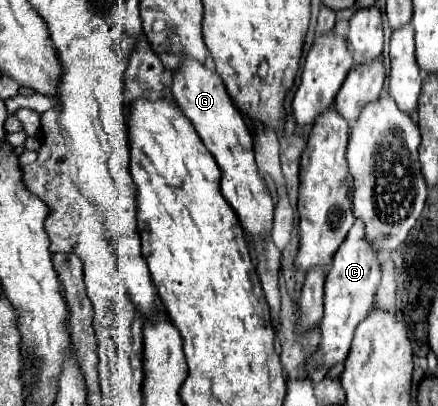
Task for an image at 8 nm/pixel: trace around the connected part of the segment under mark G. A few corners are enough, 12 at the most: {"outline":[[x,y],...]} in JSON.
{"outline":[[205,64],[173,72],[173,98],[221,168],[251,240],[273,226],[253,136]]}

